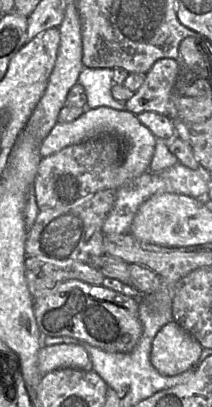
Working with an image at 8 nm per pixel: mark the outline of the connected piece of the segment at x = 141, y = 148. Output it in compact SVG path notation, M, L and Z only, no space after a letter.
M110 107L86 108L76 120L68 123L57 121L48 136L41 142L40 154L48 157L63 148L78 144L101 135L115 135L124 146L123 164L128 171L128 177L134 179L149 171L154 156L156 137L143 125L137 115L127 110L116 110Z

